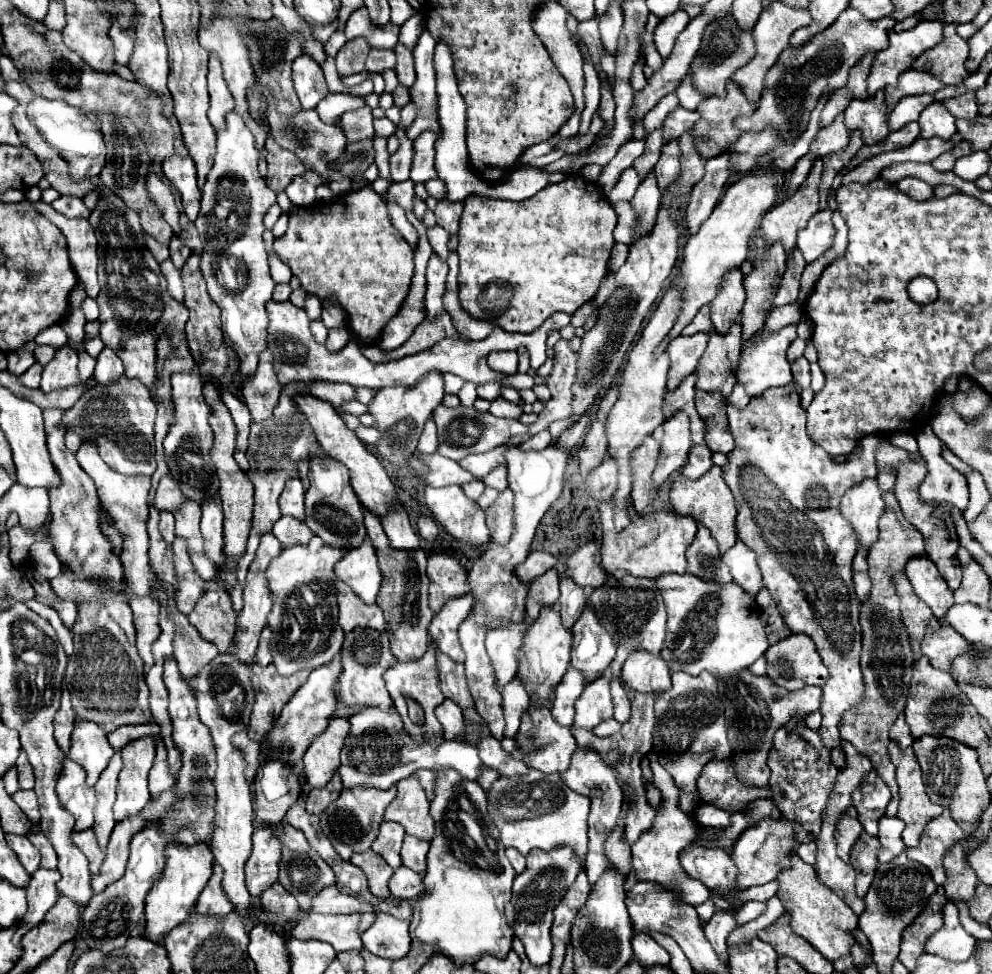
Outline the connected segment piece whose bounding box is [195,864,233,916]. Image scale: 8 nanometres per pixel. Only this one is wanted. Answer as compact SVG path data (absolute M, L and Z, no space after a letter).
M219 864L213 866L213 876L207 882L205 890L199 894L195 910L201 914L217 914L217 916L225 916L233 910L229 898L225 896L223 888L221 888L221 878L223 878L223 870Z

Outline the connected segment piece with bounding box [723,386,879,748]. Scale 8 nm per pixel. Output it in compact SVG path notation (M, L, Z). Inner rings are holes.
M783 386L767 390L761 398L751 398L747 408L737 410L733 404L727 406L729 430L735 438L735 450L729 456L729 462L723 466L723 478L733 490L737 502L737 536L759 556L761 572L765 574L767 588L777 604L779 614L787 622L793 632L807 634L817 644L817 652L821 654L829 678L823 686L821 700L821 716L823 722L819 726L819 734L827 748L841 746L839 738L839 718L845 710L859 706L863 702L863 678L859 670L861 656L861 626L859 626L859 600L853 588L851 562L857 552L857 540L853 538L853 528L839 514L839 502L845 490L863 482L865 478L877 476L875 450L879 446L879 438L863 438L857 446L859 456L849 458L845 464L835 464L829 454L821 446L817 446L805 432L805 408L801 406L801 398L795 388ZM773 552L779 558L761 558L763 554Z

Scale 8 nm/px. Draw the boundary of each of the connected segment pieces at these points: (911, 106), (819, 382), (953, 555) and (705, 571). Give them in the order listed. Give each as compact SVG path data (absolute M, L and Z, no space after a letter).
M921 94L921 96L907 96L903 98L895 108L893 112L889 114L889 132L895 132L899 128L903 128L905 124L909 122L917 122L919 120L919 114L925 106L929 106L933 102L933 96L931 94Z
M811 364L811 388L815 392L819 392L823 388L823 384L825 384L825 376L823 376L819 364Z
M913 460L901 462L899 464L899 474L897 474L897 484L895 484L895 496L901 504L901 510L905 514L905 518L921 532L923 540L925 540L925 552L927 556L935 562L935 566L939 568L939 574L943 574L943 578L947 580L949 588L955 592L961 584L961 566L957 562L957 548L959 548L959 536L951 518L951 506L949 504L929 504L923 502L917 494L917 486L921 482L921 478L925 476L925 466L917 464Z
M699 526L697 538L689 546L687 572L691 572L697 578L717 582L721 586L733 582L727 564L723 564L723 560L721 560L717 542L711 538L711 534L709 534L709 530L705 530L705 526Z

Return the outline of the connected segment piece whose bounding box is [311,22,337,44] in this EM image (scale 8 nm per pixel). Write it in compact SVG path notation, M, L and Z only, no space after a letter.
M333 22L333 24L329 24L329 26L319 26L319 28L311 28L311 34L319 40L319 42L327 42L329 40L329 36L333 34L337 30L337 22Z

